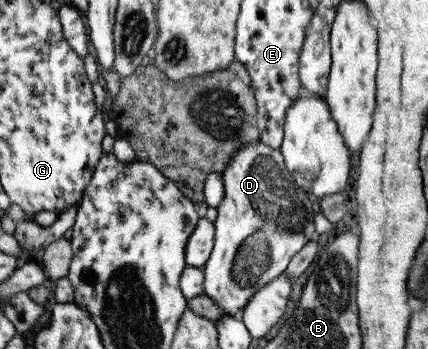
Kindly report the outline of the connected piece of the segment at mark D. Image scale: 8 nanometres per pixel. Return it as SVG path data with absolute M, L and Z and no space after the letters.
M252 142L248 147L240 147L238 155L232 157L222 173L224 197L217 207L214 221L215 238L213 250L203 265L205 273L204 294L220 307L222 313L233 316L247 305L252 295L263 285L276 279L287 269L289 261L309 241L318 240L314 228L314 208L308 194L296 183L286 169L281 152L268 147L264 142Z

